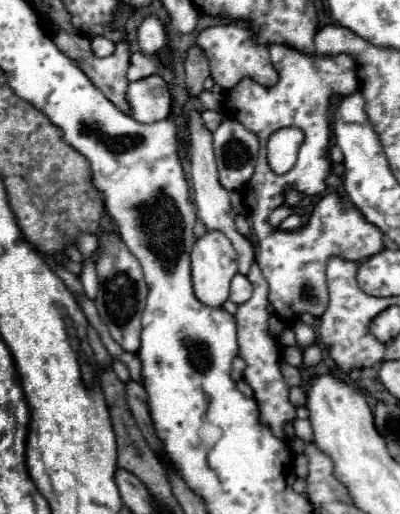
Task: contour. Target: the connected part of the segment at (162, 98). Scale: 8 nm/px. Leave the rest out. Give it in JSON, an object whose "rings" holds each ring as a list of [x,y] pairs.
{"rings":[[[150,75],[130,83],[126,97],[132,107],[132,117],[140,123],[166,119],[172,111],[172,95],[168,83],[160,75]]]}

